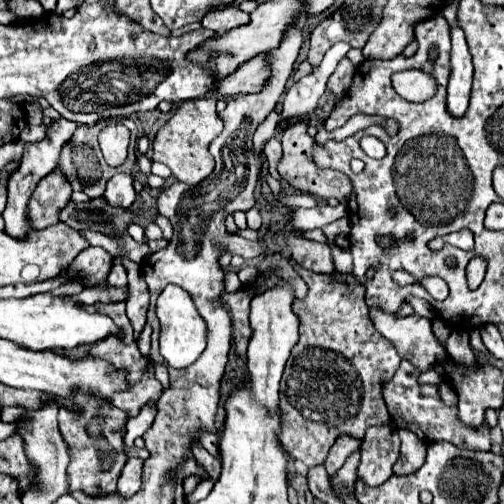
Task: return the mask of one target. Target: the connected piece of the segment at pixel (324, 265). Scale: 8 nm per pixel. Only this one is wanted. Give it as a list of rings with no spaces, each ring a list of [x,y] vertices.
[[[288,237],[286,243],[290,245],[290,251],[294,259],[316,273],[332,273],[334,261],[332,261],[332,249],[326,243],[316,243],[300,237]]]

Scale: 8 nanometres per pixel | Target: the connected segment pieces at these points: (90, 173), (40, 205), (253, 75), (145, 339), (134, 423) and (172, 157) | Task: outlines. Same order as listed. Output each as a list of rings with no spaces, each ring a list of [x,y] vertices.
[[[120,119],[120,123],[130,129],[132,141],[130,141],[128,147],[127,158],[119,167],[110,167],[110,165],[104,161],[102,151],[100,151],[100,145],[98,145],[98,133],[102,131],[102,127],[108,125],[108,121],[98,121],[98,123],[94,123],[94,125],[78,125],[78,129],[76,129],[74,135],[72,135],[72,139],[64,145],[62,155],[60,155],[60,159],[58,159],[58,167],[64,171],[64,175],[66,175],[68,181],[72,183],[74,191],[84,191],[88,197],[100,197],[100,195],[104,193],[104,189],[106,189],[106,183],[110,181],[110,177],[112,177],[114,173],[123,172],[131,176],[135,173],[136,170],[134,166],[136,162],[135,152],[137,150],[138,130],[134,121],[130,121],[130,119]]]
[[[56,167],[54,173],[46,175],[28,205],[28,217],[30,217],[30,225],[34,229],[46,229],[54,223],[58,223],[58,213],[62,211],[62,207],[66,207],[66,201],[70,201],[72,189],[70,183],[66,181],[66,177],[62,177],[62,171]]]
[[[258,55],[240,65],[230,77],[218,83],[218,89],[212,89],[210,93],[216,97],[236,97],[242,93],[252,93],[266,83],[266,77],[268,77],[266,55]]]
[[[146,324],[143,328],[143,331],[140,335],[140,341],[137,341],[137,345],[140,349],[140,352],[144,353],[148,359],[150,359],[150,347],[151,347],[151,334],[152,328],[150,325]]]
[[[153,403],[144,405],[136,417],[130,417],[126,424],[124,443],[129,448],[135,448],[134,441],[151,427],[158,412],[157,406]]]
[[[202,97],[194,101],[184,101],[176,113],[166,121],[152,143],[152,159],[162,161],[172,169],[172,175],[178,181],[184,181],[188,185],[198,185],[202,179],[206,179],[214,171],[214,161],[208,153],[210,141],[222,133],[222,121],[216,113],[216,97]]]

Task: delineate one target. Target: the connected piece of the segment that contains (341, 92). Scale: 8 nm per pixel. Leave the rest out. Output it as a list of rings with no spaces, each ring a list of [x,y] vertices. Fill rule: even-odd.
[[[344,57],[344,59],[338,63],[336,71],[334,71],[334,73],[330,75],[330,79],[328,79],[328,91],[332,93],[332,99],[346,95],[346,89],[350,89],[350,83],[352,83],[354,73],[356,73],[354,63],[352,63],[348,57]]]

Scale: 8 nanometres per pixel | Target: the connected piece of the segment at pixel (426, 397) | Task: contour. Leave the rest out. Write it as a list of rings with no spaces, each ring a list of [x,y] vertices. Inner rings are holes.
[[[402,359],[394,377],[390,381],[382,383],[382,397],[386,401],[388,413],[390,413],[392,421],[396,423],[396,427],[416,433],[426,443],[444,439],[458,447],[488,451],[492,445],[488,423],[484,423],[482,429],[470,429],[470,425],[462,425],[462,421],[458,421],[458,407],[456,405],[448,407],[442,401],[442,397],[438,393],[438,385],[420,385],[418,377],[420,377],[418,369],[414,369],[414,365],[410,365],[410,361]]]

